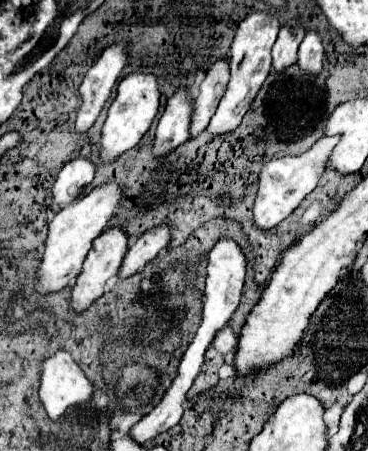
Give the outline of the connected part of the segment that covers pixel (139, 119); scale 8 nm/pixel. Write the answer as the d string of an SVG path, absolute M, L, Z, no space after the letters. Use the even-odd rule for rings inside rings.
M139 69L121 79L117 87L117 97L109 107L109 115L101 133L101 159L105 163L113 161L115 157L139 143L139 139L147 133L159 111L159 97L159 77L149 69Z

